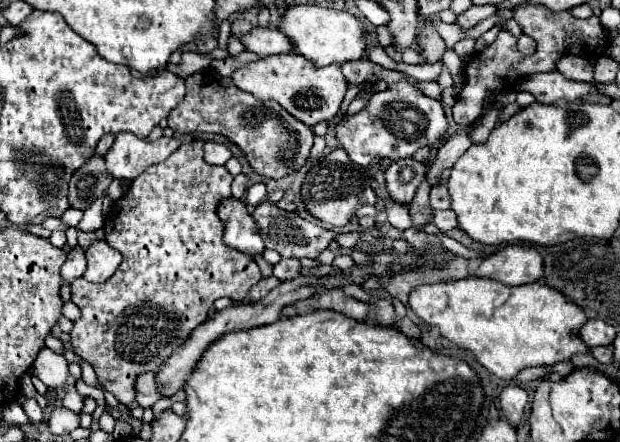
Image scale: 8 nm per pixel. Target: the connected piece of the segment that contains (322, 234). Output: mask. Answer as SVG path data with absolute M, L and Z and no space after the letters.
M262 201L262 203L256 205L256 209L252 213L252 219L256 221L256 227L258 227L258 233L260 233L262 241L264 241L264 247L278 251L282 257L296 257L296 259L310 257L310 259L316 259L330 245L330 241L335 240L345 248L354 247L360 242L360 234L357 232L332 233L332 231L328 231L324 227L318 227L318 225L312 225L312 223L300 219L292 211L282 211L278 207L270 205L268 201Z

